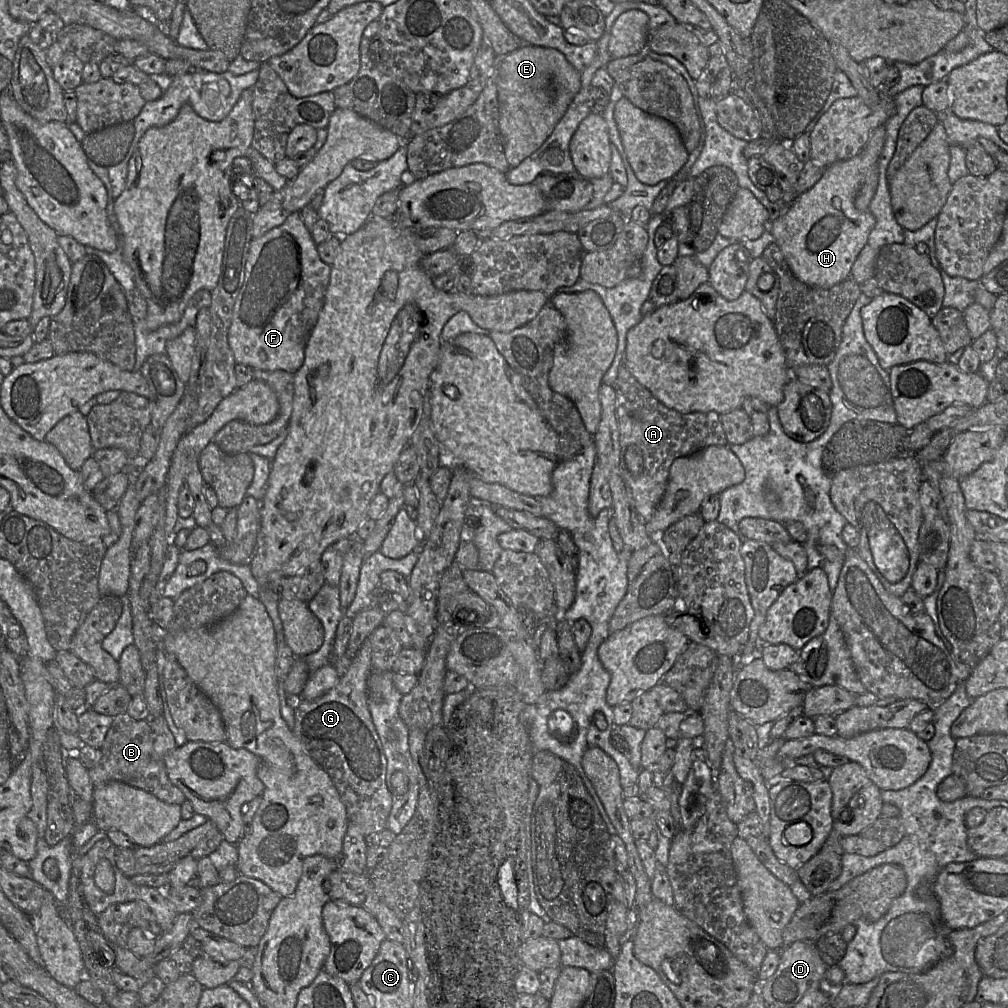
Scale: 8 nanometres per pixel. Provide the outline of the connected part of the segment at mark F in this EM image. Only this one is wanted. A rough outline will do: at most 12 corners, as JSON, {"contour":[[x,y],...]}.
{"contour":[[299,212],[250,243],[228,345],[297,372],[331,266]]}

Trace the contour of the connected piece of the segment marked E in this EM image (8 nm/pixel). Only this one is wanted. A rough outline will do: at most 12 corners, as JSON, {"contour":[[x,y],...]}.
{"contour":[[560,51],[498,58],[511,168],[552,134],[581,88]]}

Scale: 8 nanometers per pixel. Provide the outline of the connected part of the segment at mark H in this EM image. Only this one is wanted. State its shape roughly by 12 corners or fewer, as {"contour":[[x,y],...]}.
{"contour":[[881,125],[827,166],[768,230],[806,285],[830,288],[876,222],[854,200],[878,163]]}

